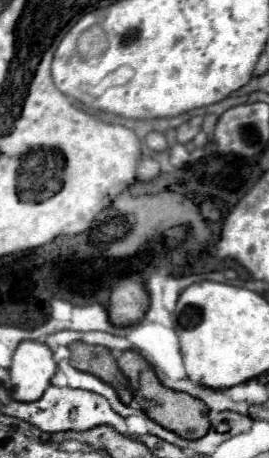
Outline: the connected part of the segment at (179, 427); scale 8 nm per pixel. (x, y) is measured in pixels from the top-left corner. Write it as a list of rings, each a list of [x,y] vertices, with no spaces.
[[[125,351],[119,357],[119,367],[123,371],[123,375],[129,379],[131,389],[133,389],[133,397],[139,403],[139,407],[161,427],[181,435],[183,439],[199,439],[207,433],[209,429],[209,419],[207,419],[207,405],[201,399],[195,399],[187,393],[179,393],[179,391],[171,391],[167,387],[163,387],[159,383],[159,379],[155,377],[155,371],[151,369],[151,365],[137,353],[137,351]]]

